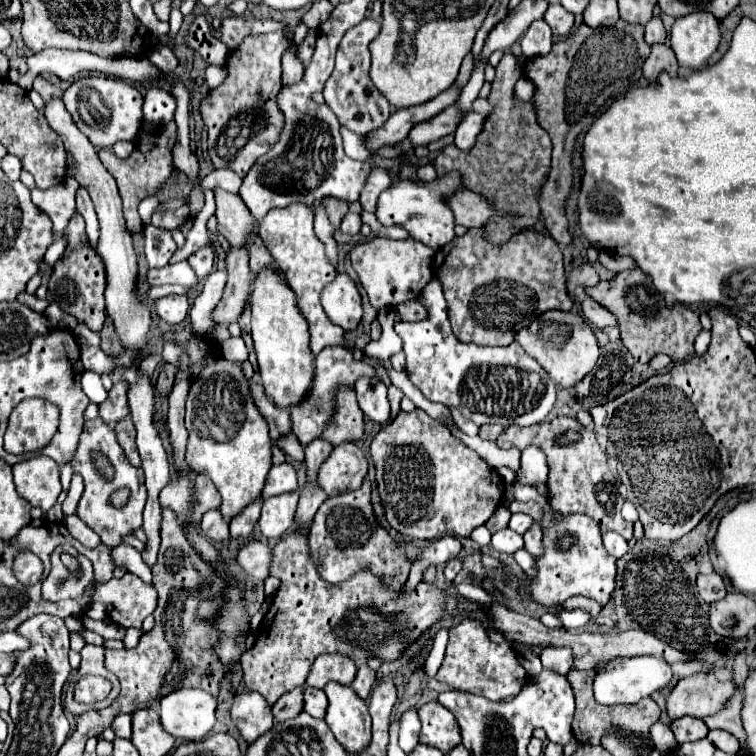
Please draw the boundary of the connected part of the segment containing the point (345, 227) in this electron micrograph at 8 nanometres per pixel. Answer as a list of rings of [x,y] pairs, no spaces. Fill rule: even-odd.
[[[347,213],[339,225],[339,233],[343,235],[357,235],[361,229],[361,217],[357,213]]]

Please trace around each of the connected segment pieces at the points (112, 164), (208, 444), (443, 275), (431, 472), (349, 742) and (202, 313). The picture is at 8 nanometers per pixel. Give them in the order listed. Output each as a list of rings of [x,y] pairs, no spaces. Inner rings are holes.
[[[171,121],[169,125],[163,127],[163,131],[159,131],[157,135],[157,147],[149,153],[139,153],[139,151],[133,151],[131,157],[127,159],[117,159],[109,149],[99,149],[99,159],[101,163],[107,167],[107,171],[113,175],[113,179],[117,181],[117,187],[119,187],[119,193],[121,193],[121,199],[123,199],[123,213],[125,213],[125,221],[127,221],[127,229],[131,233],[141,233],[143,231],[143,223],[137,215],[137,205],[141,199],[149,197],[149,195],[159,195],[159,191],[163,189],[165,181],[169,179],[171,175],[171,149],[175,145],[175,121]]]
[[[223,357],[215,359],[203,369],[199,379],[191,383],[185,429],[189,431],[185,453],[187,465],[195,473],[203,473],[215,483],[221,495],[219,511],[225,519],[231,519],[231,537],[249,539],[259,521],[263,505],[259,497],[267,471],[271,469],[271,437],[267,423],[253,405],[249,383],[243,377],[239,363],[231,363]],[[239,511],[243,513],[239,515]]]
[[[469,229],[463,237],[455,237],[447,249],[437,251],[433,271],[443,287],[449,317],[455,319],[455,337],[463,343],[509,345],[535,315],[551,309],[571,311],[573,307],[565,289],[561,251],[551,235],[535,229],[515,235],[505,245],[485,241],[483,229]]]
[[[423,409],[411,413],[401,411],[387,427],[383,427],[371,441],[371,457],[377,469],[377,483],[387,521],[409,539],[433,539],[441,535],[469,537],[475,527],[483,525],[493,515],[505,491],[505,481],[497,471],[461,443],[447,425],[431,419]]]
[[[327,683],[323,691],[329,699],[325,721],[333,735],[349,753],[363,751],[371,741],[371,717],[365,701],[339,683]]]
[[[213,271],[213,273],[207,277],[201,293],[195,297],[193,307],[191,307],[191,311],[189,311],[189,321],[191,321],[193,331],[195,331],[197,335],[205,335],[205,333],[209,333],[209,331],[215,327],[213,309],[215,309],[215,305],[217,305],[219,299],[221,299],[225,281],[227,281],[225,271]]]

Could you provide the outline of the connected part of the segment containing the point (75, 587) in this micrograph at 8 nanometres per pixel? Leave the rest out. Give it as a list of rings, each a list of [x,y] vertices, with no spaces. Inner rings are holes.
[[[59,545],[53,553],[51,553],[51,573],[47,575],[47,579],[43,581],[43,599],[47,601],[61,601],[61,599],[79,599],[85,589],[89,585],[95,583],[93,577],[93,565],[85,555],[79,555],[79,563],[83,569],[83,575],[79,579],[75,579],[61,563],[59,555],[63,551],[69,551],[73,547],[67,545]]]

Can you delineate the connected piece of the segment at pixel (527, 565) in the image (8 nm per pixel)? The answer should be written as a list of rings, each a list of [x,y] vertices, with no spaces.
[[[519,549],[513,553],[515,561],[521,565],[521,569],[527,573],[527,575],[535,575],[535,563],[533,563],[533,557],[529,555],[527,549]]]

